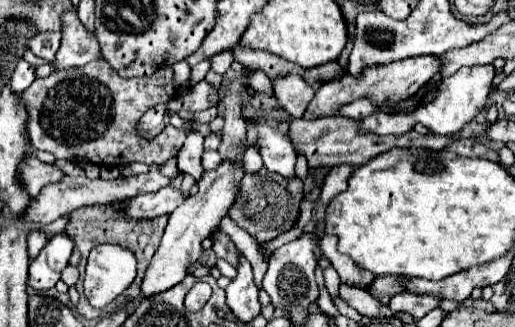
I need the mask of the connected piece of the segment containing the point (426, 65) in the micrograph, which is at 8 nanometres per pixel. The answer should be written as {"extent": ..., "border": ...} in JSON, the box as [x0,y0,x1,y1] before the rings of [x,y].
{"extent":[304,56,436,120],"border":[[[424,56],[424,58],[406,58],[404,62],[394,62],[392,66],[372,66],[372,70],[364,72],[364,78],[352,78],[350,74],[326,82],[318,88],[314,94],[312,102],[308,104],[308,110],[304,114],[306,120],[312,118],[324,118],[324,116],[338,116],[340,106],[350,104],[358,98],[368,98],[374,106],[380,106],[384,102],[402,102],[410,96],[414,96],[432,76],[436,74],[436,58],[434,56]]]}

